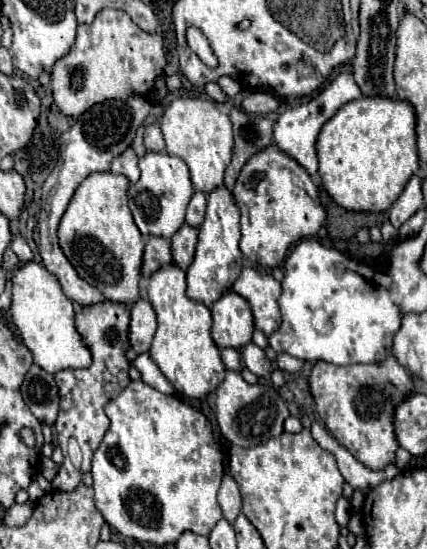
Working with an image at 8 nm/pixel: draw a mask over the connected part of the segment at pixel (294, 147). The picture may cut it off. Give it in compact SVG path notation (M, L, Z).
M341 74L341 76L337 76L317 98L313 98L313 100L309 100L309 102L305 102L305 104L299 104L299 106L295 106L295 108L287 108L281 116L279 116L279 120L275 122L275 132L273 132L273 136L275 136L275 146L281 150L281 152L285 152L285 154L289 154L293 160L297 160L307 172L309 172L309 176L315 176L317 174L317 154L315 154L315 140L317 140L317 134L319 134L319 130L321 130L321 126L343 106L343 104L347 104L347 102L351 102L351 100L357 100L357 98L361 98L361 90L359 90L359 86L355 84L355 80L353 80L353 76L351 74Z

